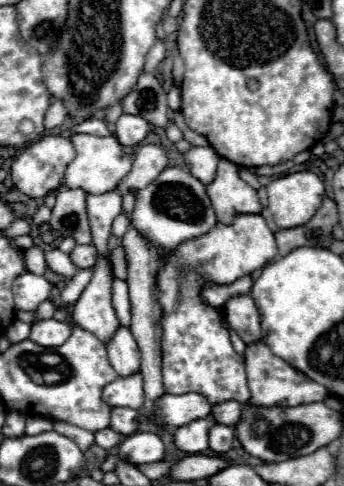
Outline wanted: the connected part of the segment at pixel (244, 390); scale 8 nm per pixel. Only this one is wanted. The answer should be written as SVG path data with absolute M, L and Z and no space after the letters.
M238 215L232 225L216 223L216 227L192 241L186 241L180 245L180 249L172 257L160 255L164 267L158 273L158 291L160 291L160 305L164 309L162 319L162 377L164 377L164 391L166 393L200 393L204 395L212 405L224 403L224 401L240 401L246 403L250 399L250 391L246 385L246 373L244 373L244 359L238 355L230 343L228 331L220 325L220 309L208 307L200 299L200 291L206 281L214 283L234 283L236 279L254 273L256 269L262 269L266 263L270 263L278 255L274 233L268 229L262 215Z

